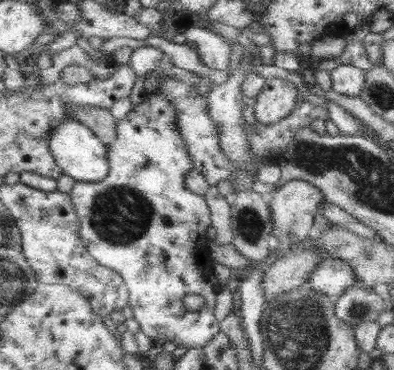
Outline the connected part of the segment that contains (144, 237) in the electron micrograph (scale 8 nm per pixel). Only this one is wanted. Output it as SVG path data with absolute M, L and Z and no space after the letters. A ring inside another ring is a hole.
M163 95L146 97L142 105L134 106L124 118L118 120L118 140L112 142L112 144L107 144L107 146L109 149L109 162L111 163L111 173L108 174L108 178L100 182L77 181L73 186L74 190L71 192L72 202L75 203L76 213L79 214L80 223L82 223L80 238L82 238L84 246L86 246L86 250L90 252L90 256L94 257L102 265L112 268L123 275L124 282L127 283L128 290L131 293L131 301L128 306L132 308L133 316L140 323L142 332L152 341L157 340L161 343L173 342L177 346L183 346L187 349L206 346L221 331L221 324L218 324L218 318L214 314L214 310L216 310L216 296L218 296L218 290L216 290L214 282L218 282L218 278L214 276L214 272L212 272L212 278L210 278L210 266L214 263L214 258L210 255L210 240L208 239L208 233L213 229L212 211L204 195L192 192L187 187L186 176L195 169L195 164L192 163L188 153L188 144L184 142L183 135L180 134L178 108L168 102ZM189 294L197 294L204 297L205 303L203 307L196 311L188 310L184 306L184 298Z

